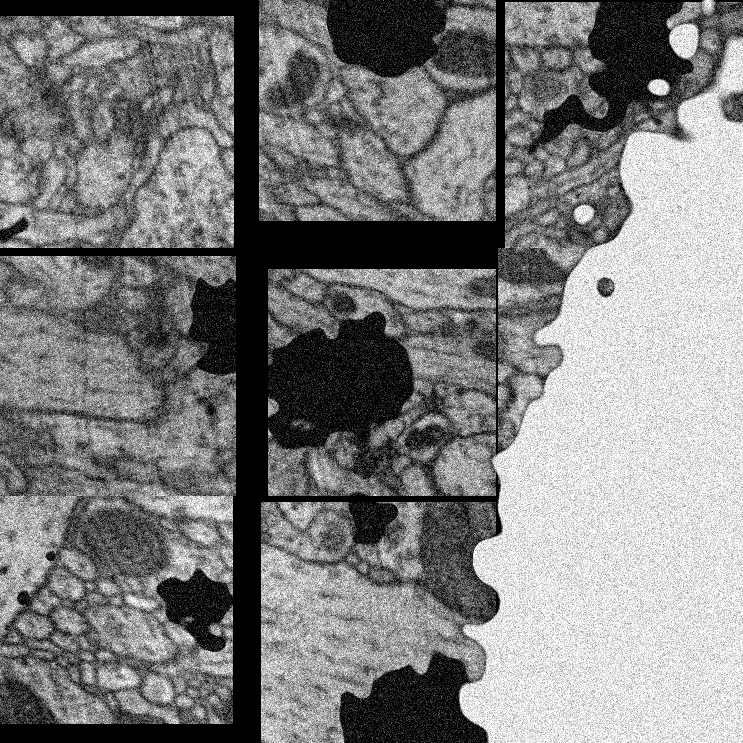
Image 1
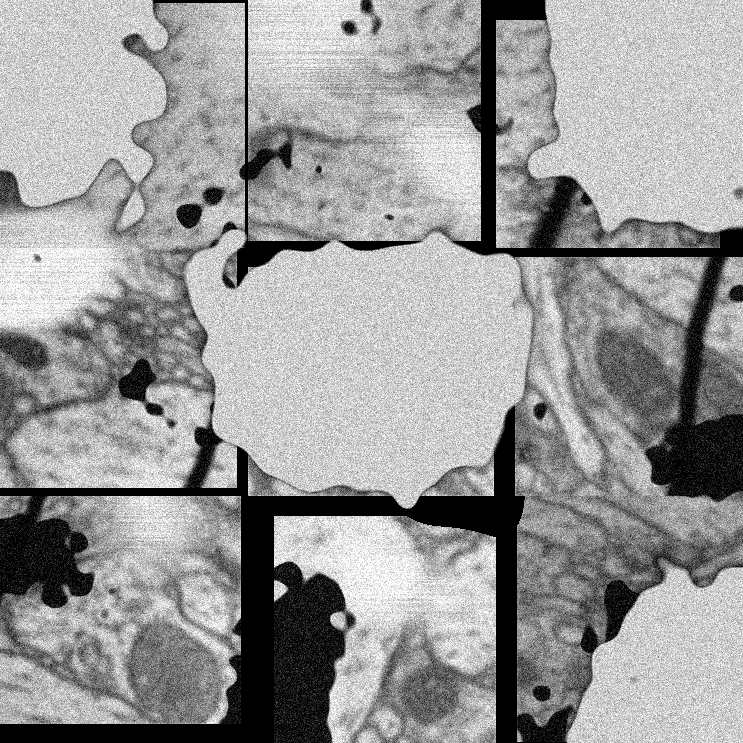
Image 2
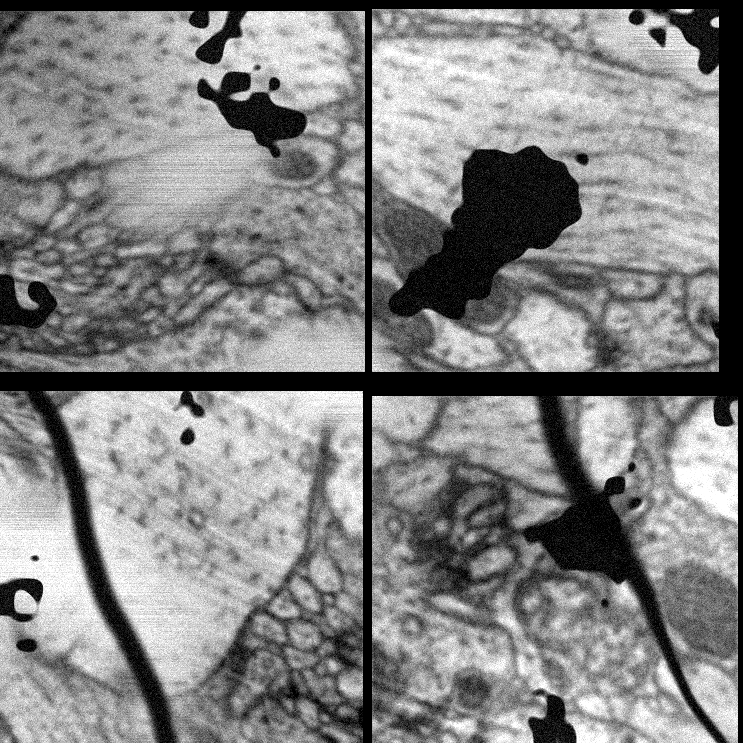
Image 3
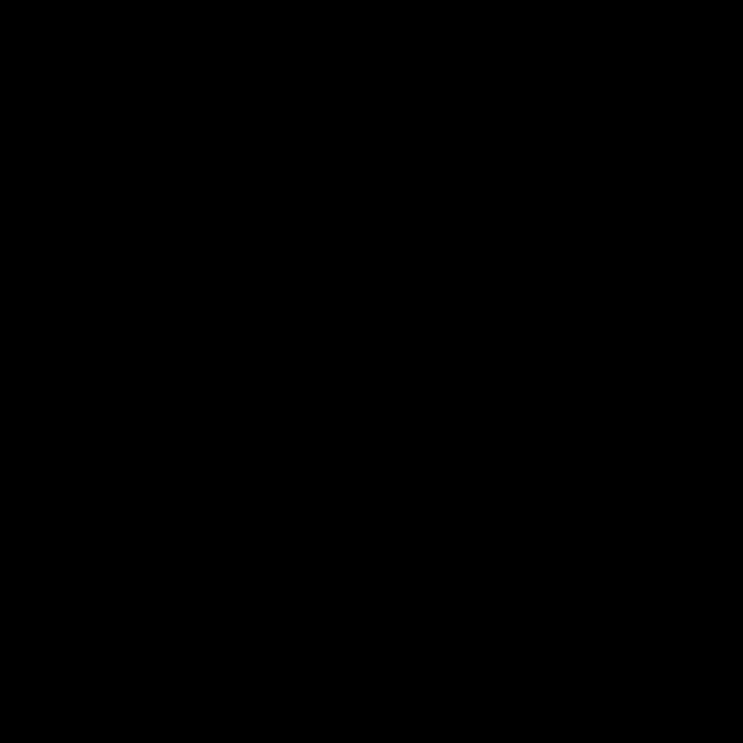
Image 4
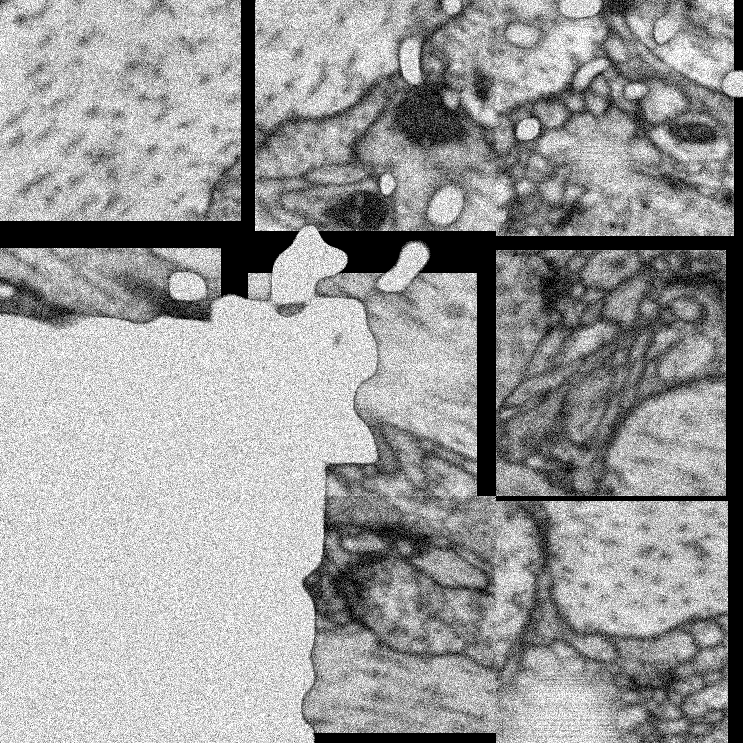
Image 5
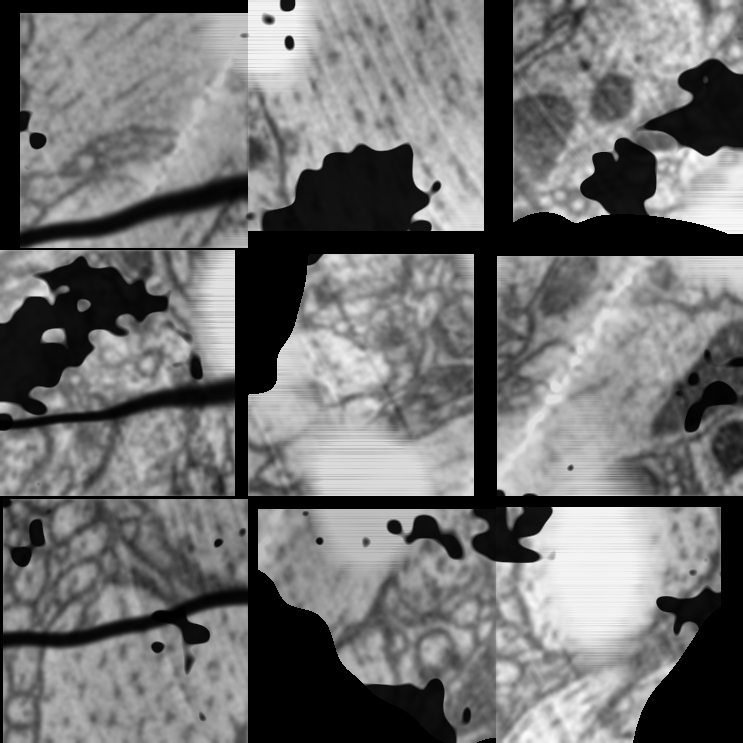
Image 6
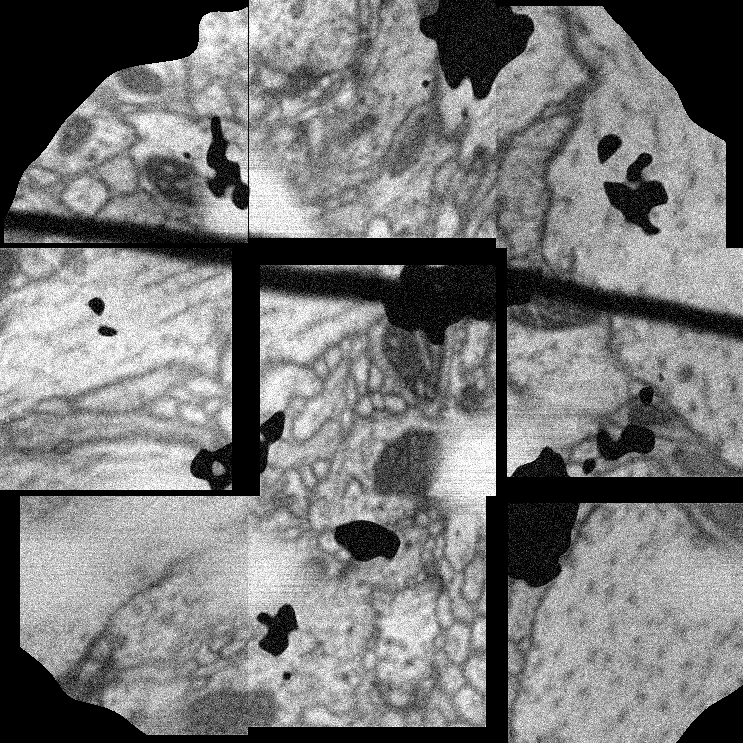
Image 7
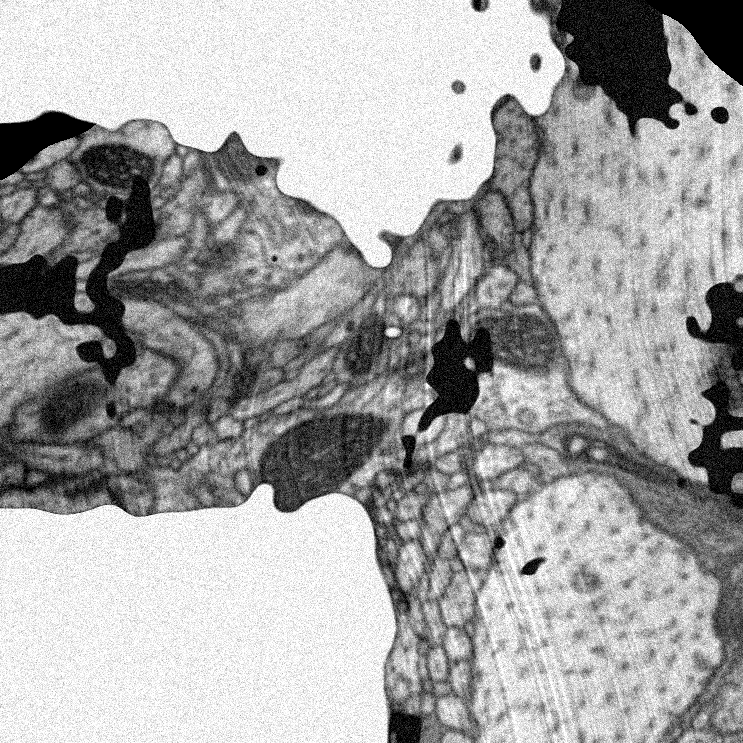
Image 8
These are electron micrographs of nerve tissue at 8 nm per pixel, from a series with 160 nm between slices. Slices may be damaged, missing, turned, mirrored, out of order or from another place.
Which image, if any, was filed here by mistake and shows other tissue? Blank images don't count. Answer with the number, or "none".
none

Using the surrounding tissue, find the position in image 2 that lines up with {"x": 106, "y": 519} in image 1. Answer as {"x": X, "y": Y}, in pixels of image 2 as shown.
{"x": 423, "y": 667}

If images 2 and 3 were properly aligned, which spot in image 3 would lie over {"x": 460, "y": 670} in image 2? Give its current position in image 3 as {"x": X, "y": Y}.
{"x": 31, "y": 153}

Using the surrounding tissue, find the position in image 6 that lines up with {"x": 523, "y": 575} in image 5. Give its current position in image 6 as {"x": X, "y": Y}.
{"x": 179, "y": 591}

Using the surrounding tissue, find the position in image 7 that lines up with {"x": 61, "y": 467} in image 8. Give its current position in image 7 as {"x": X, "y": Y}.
{"x": 89, "y": 459}

